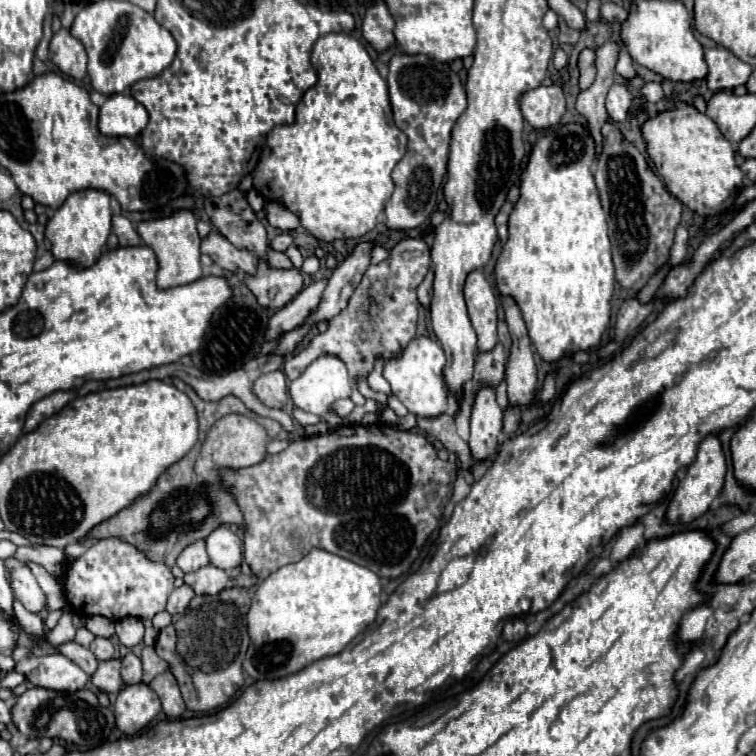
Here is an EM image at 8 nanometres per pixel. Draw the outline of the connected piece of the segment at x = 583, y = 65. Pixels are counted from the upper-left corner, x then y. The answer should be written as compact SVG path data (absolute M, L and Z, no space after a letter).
M582 49L578 57L578 67L580 67L580 83L592 83L594 73L596 73L596 51L594 49Z

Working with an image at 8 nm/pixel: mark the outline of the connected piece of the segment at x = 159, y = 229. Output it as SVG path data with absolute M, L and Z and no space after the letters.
M178 209L168 217L160 219L150 219L150 221L140 221L138 223L138 233L144 241L144 245L152 247L156 257L158 257L158 287L168 289L168 287L178 287L178 285L188 285L196 279L202 277L202 267L200 267L200 235L196 231L196 217L188 209Z

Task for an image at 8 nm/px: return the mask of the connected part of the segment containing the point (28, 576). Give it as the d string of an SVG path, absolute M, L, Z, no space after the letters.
M8 557L4 561L4 567L10 569L10 587L16 595L16 599L32 613L38 613L44 603L46 603L46 595L40 589L40 585L36 583L36 577L32 575L30 567L14 557Z

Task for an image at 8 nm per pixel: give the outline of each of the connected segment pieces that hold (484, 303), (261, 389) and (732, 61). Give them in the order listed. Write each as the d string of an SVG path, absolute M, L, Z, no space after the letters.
M480 269L472 271L464 283L464 299L468 305L470 321L478 335L478 351L490 351L496 341L498 323L498 301Z
M278 369L272 373L266 373L254 381L254 393L256 397L268 405L282 409L288 401L288 391L286 391L286 375Z
M714 47L704 53L704 59L708 63L708 75L706 83L708 89L712 91L724 91L724 89L734 89L738 85L744 85L748 81L748 75L752 73L752 67L734 53L730 53L724 47Z

